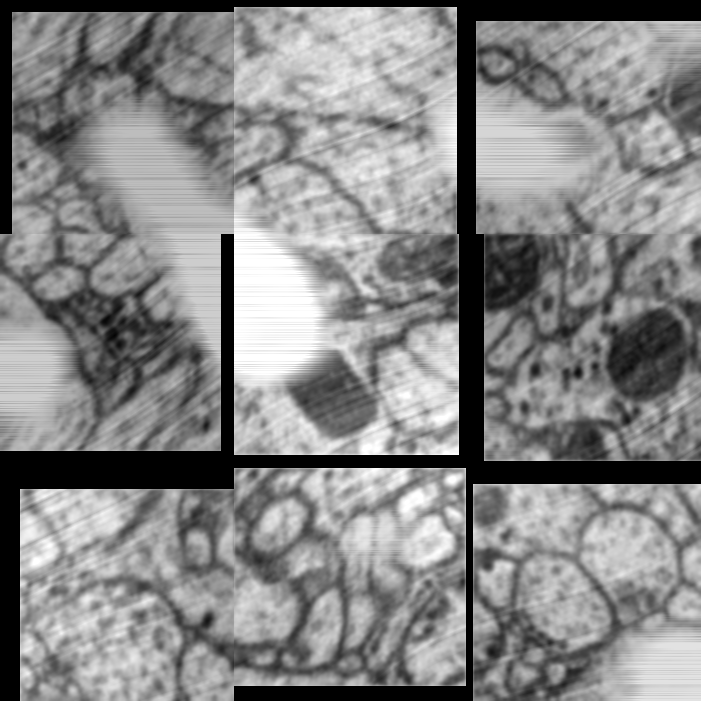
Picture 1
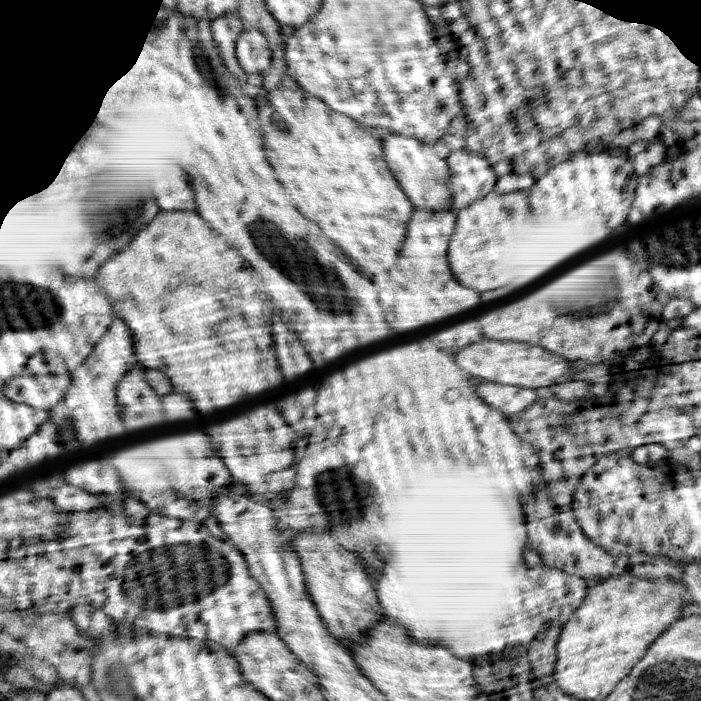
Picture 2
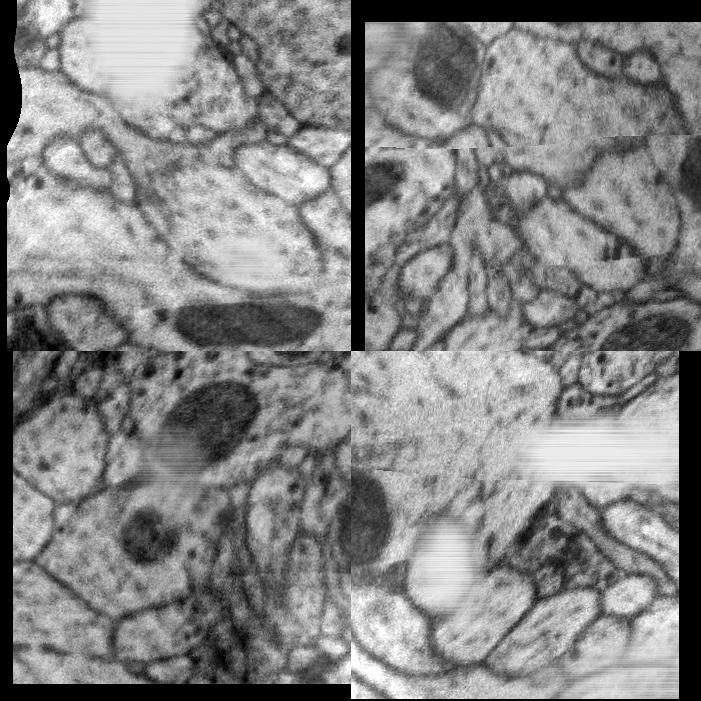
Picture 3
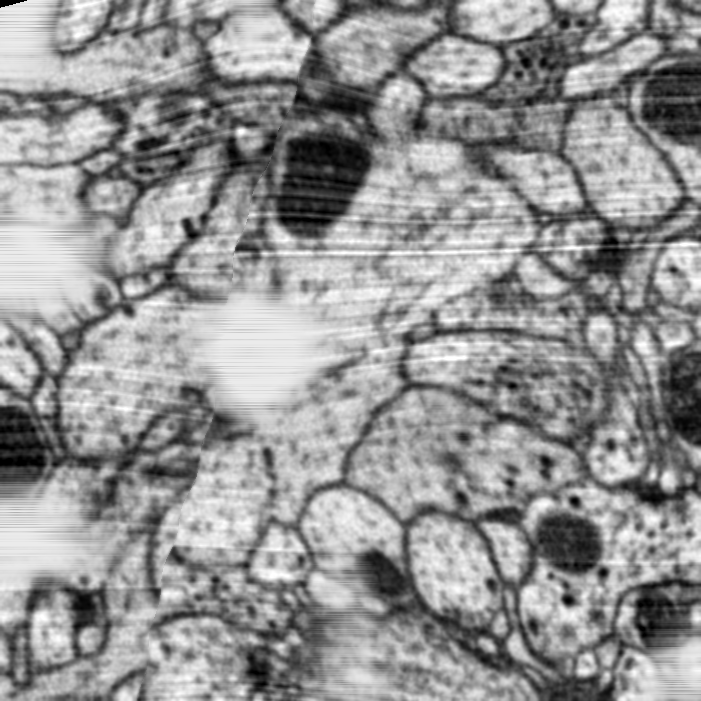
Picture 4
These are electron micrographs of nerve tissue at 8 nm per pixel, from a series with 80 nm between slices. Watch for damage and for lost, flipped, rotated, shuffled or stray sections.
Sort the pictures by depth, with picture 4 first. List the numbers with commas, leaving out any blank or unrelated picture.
4, 1, 3, 2

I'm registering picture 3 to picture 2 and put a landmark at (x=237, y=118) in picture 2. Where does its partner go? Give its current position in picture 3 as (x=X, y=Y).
(x=107, y=211)

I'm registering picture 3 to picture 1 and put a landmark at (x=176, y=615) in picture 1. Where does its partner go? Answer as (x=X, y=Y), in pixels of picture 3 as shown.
(x=115, y=107)

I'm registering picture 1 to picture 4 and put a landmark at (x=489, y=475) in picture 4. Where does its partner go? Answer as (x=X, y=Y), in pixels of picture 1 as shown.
(x=697, y=267)

